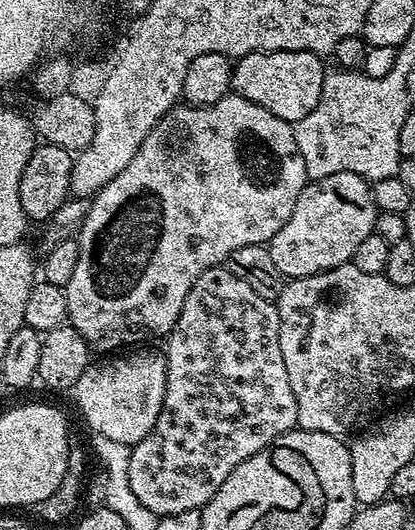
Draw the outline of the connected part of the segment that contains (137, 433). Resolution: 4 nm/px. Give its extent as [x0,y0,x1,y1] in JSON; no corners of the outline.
[73,349,167,445]

